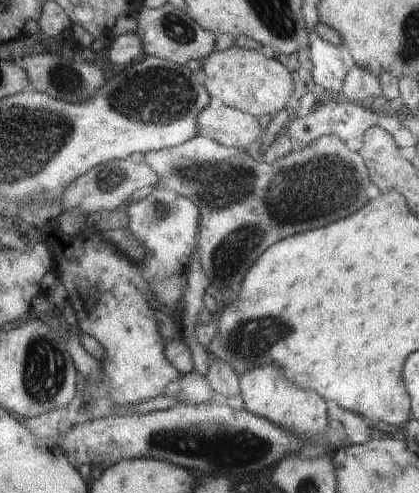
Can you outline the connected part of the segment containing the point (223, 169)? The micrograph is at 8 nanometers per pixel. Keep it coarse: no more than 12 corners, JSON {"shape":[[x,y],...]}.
{"shape":[[336,135],[273,163],[203,136],[142,160],[202,215],[226,298],[286,237],[370,201]]}

